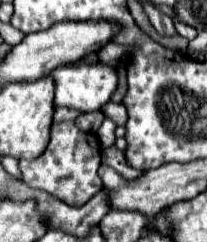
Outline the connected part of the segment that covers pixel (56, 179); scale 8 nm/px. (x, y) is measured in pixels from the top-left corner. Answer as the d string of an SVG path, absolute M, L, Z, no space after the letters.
M72 121L54 123L54 131L48 149L34 161L20 161L22 181L34 189L44 189L68 205L80 207L90 197L102 191L102 181L98 177L100 149L94 133L82 133Z

